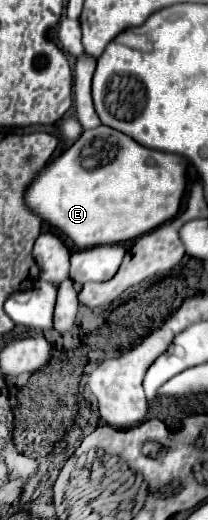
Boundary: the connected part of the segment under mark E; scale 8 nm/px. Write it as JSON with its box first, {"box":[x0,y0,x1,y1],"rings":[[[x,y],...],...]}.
{"box":[25,124,185,250],"rings":[[[101,124],[93,130],[83,130],[79,140],[71,148],[67,148],[63,154],[59,154],[39,170],[31,186],[25,188],[25,206],[35,216],[39,216],[43,224],[53,226],[57,232],[69,238],[77,250],[87,250],[101,244],[119,244],[133,240],[175,218],[185,188],[185,166],[185,158],[145,148],[123,132]]]}

